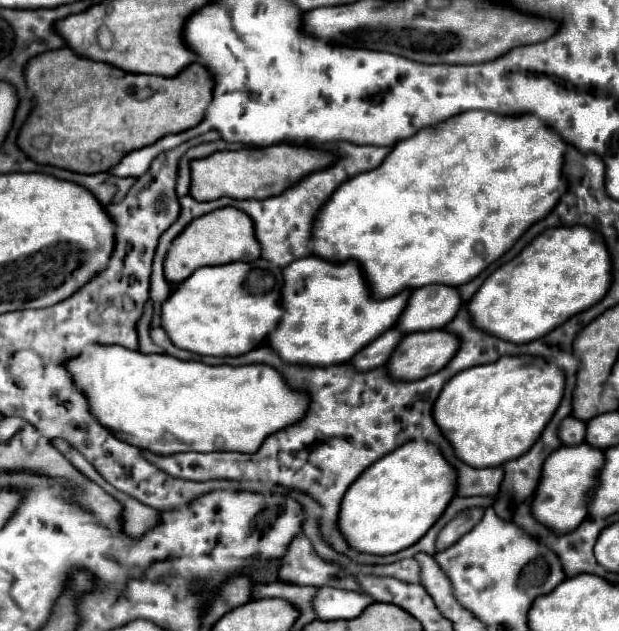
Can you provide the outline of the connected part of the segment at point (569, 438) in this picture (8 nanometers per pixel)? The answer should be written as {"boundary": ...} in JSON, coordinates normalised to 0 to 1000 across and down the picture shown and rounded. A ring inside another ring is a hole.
{"boundary":[[[916,661],[906,667],[900,680],[900,693],[906,696],[906,705],[935,705],[942,702],[942,667],[929,667],[929,661]]]}

